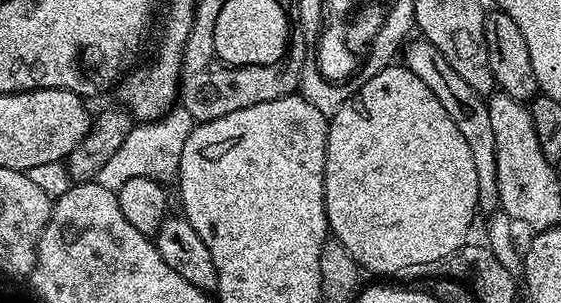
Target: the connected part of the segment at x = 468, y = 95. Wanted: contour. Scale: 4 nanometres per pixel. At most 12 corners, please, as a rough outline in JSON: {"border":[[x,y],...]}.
{"border":[[429,39],[403,66],[430,85],[474,156],[479,210],[500,205],[494,129],[479,95]]}

